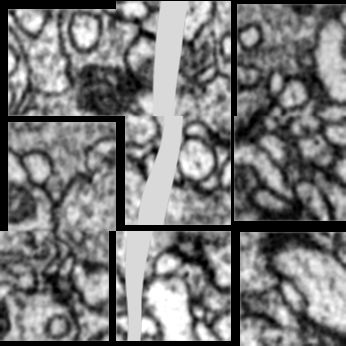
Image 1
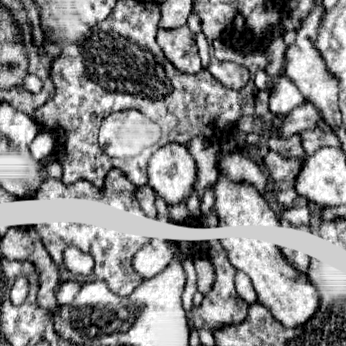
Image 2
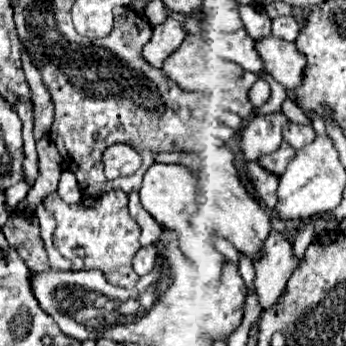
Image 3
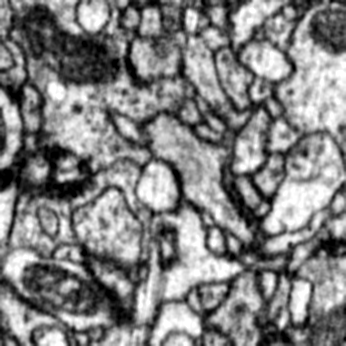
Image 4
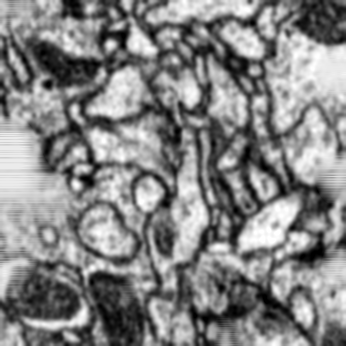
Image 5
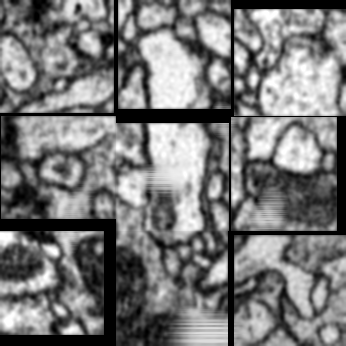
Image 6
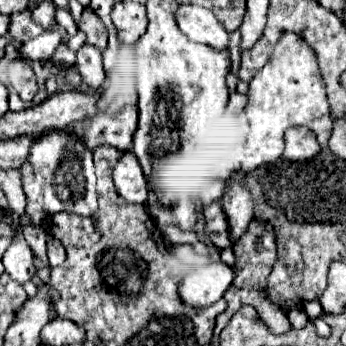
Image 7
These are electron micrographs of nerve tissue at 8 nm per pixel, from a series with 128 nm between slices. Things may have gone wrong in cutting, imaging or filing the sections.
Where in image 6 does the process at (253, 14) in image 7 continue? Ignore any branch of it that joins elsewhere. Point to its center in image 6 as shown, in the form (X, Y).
(253, 77)

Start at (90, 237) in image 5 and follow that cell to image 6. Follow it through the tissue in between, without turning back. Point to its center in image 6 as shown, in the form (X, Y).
(104, 208)

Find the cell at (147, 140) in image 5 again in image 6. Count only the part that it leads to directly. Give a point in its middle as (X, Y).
(77, 125)

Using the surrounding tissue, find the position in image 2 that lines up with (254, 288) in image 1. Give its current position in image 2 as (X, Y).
(232, 304)

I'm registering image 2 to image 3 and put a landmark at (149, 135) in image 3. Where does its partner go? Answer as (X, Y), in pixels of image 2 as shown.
(151, 114)

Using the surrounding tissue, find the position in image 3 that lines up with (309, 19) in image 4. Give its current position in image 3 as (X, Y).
(309, 13)

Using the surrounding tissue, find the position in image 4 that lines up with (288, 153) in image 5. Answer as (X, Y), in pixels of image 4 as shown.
(288, 166)

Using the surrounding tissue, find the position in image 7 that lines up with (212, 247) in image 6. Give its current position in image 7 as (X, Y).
(215, 247)

